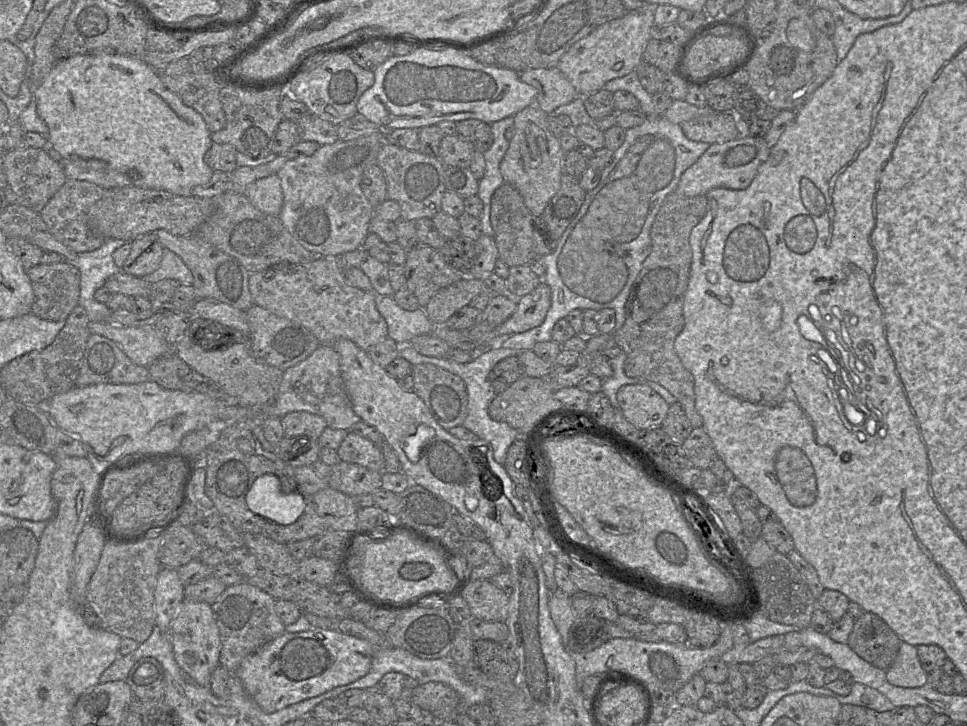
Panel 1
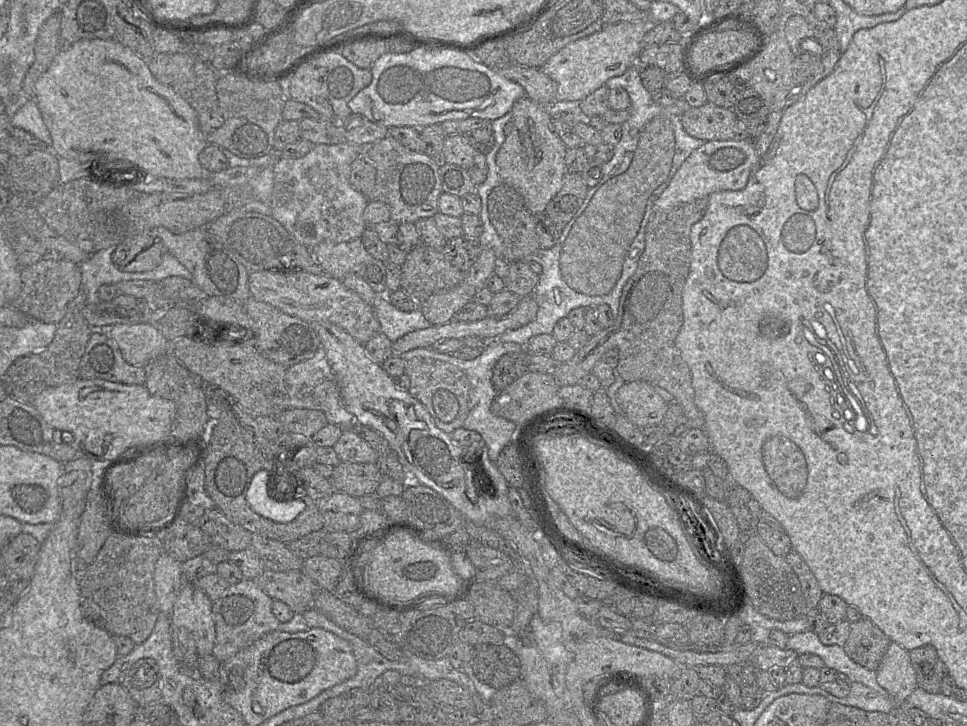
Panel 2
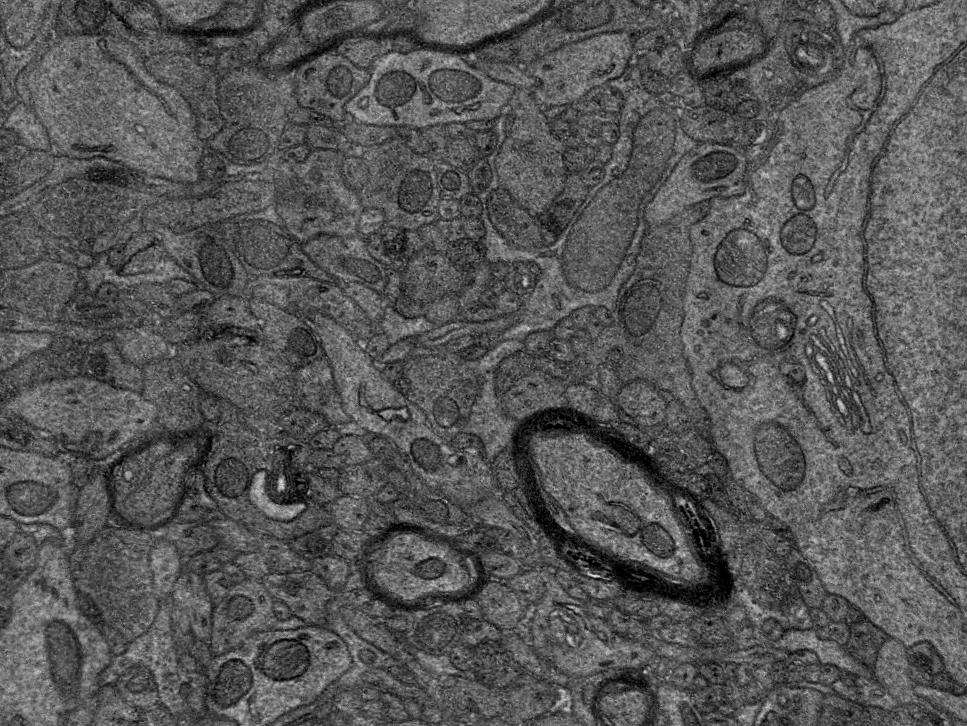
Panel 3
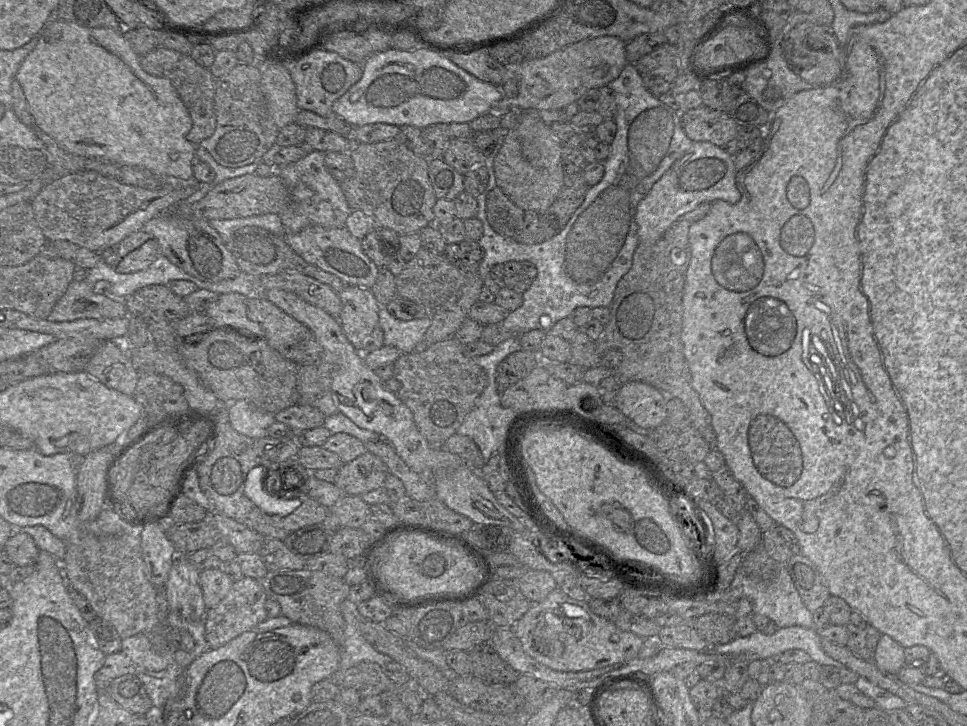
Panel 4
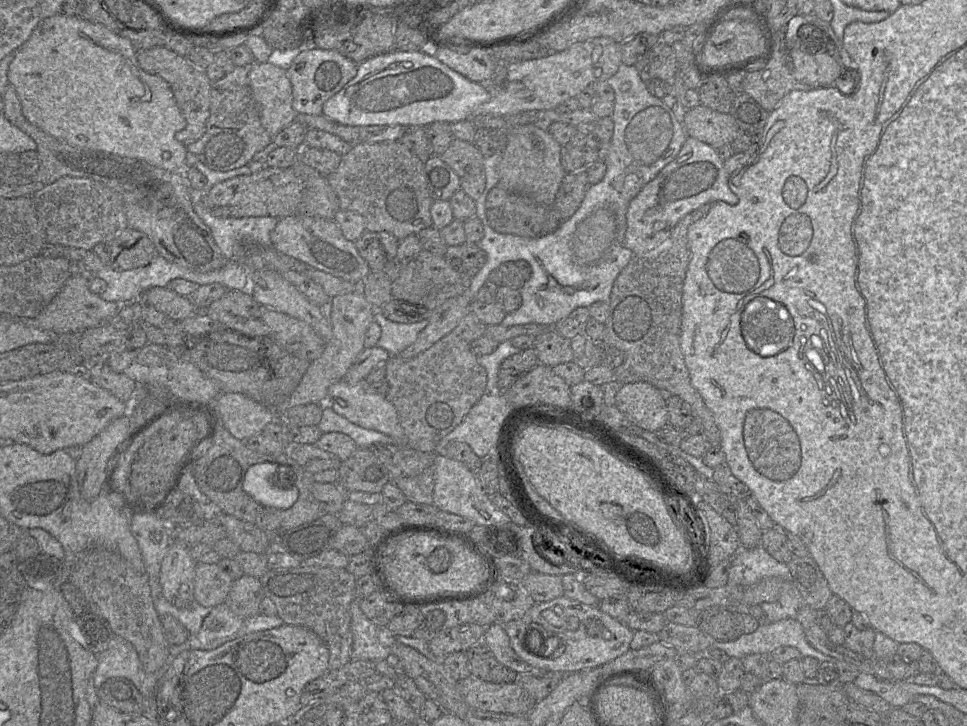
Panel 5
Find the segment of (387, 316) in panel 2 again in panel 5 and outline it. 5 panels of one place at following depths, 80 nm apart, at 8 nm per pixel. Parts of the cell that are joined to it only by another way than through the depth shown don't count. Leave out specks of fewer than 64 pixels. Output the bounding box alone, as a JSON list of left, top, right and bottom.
[374,311,429,357]

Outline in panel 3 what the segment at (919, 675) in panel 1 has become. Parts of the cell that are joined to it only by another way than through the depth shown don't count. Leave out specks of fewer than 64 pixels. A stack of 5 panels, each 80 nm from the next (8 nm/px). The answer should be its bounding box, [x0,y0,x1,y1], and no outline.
[872,637,914,706]

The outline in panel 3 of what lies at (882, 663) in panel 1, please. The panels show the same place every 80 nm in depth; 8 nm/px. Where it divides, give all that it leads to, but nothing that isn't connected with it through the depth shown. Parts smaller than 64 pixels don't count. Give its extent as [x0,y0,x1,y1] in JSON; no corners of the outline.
[844,620,888,668]

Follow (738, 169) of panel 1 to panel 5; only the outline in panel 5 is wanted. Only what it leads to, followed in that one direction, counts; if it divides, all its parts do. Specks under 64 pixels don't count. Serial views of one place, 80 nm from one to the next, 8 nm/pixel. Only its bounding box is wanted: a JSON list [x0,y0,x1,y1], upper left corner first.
[624,136,738,256]

